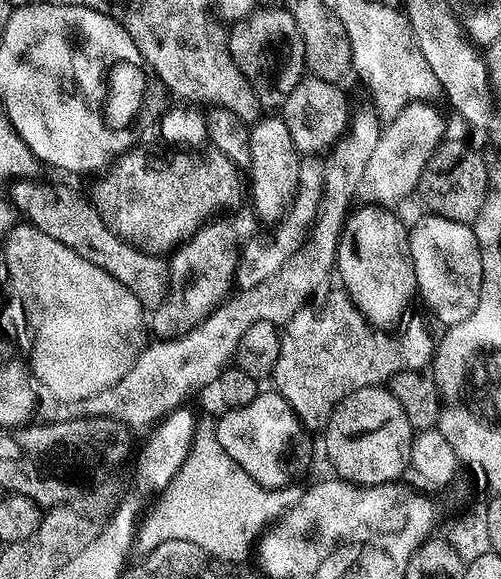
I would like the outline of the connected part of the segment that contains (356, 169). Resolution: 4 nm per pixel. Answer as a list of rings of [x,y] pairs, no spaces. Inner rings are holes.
[[[372,110],[369,111],[361,111],[358,115],[356,112],[352,116],[351,133],[346,134],[324,160],[321,200],[313,228],[305,238],[305,244],[291,258],[283,261],[283,269],[279,269],[279,273],[251,290],[241,291],[237,295],[239,297],[234,296],[195,329],[179,338],[152,340],[141,351],[135,365],[111,389],[81,401],[58,404],[54,420],[111,419],[126,423],[135,431],[150,428],[182,406],[193,389],[212,386],[217,381],[234,360],[239,342],[251,326],[260,321],[270,321],[283,327],[301,307],[306,306],[308,298],[328,281],[329,275],[331,279],[334,274],[345,220],[354,210],[359,181],[363,181],[363,169],[367,169],[375,141],[379,141],[381,136],[382,120]]]

